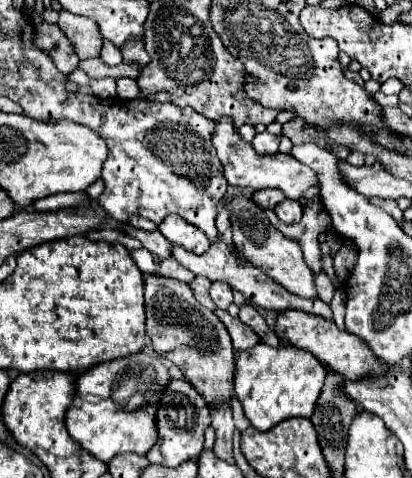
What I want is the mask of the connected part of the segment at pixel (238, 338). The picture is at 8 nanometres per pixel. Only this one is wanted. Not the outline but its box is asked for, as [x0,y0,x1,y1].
[215,308,257,350]

